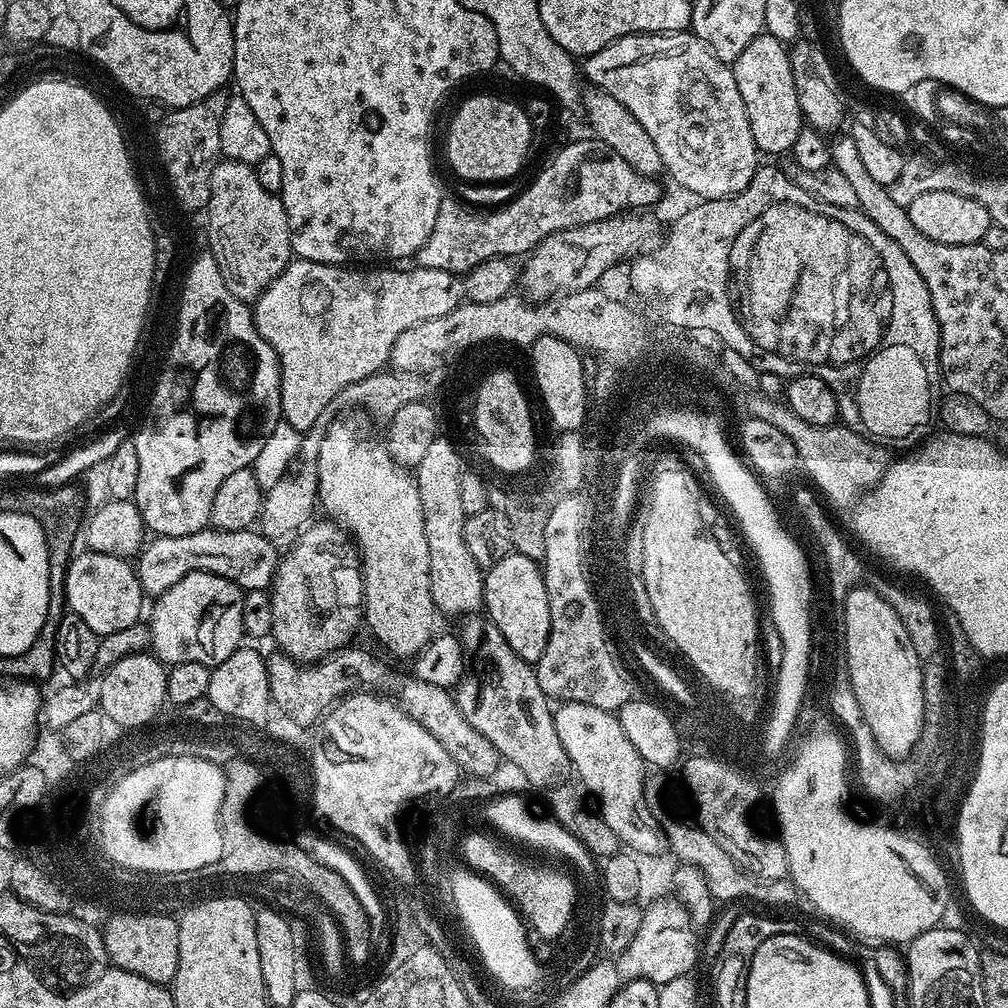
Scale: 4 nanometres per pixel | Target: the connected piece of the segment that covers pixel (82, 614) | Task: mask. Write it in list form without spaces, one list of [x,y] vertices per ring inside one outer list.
[[[81,551],[82,554],[73,555],[68,573],[62,585],[62,591],[67,607],[94,634],[106,637],[114,634],[114,630],[126,630],[126,626],[134,626],[141,619],[140,607],[146,601],[146,593],[140,586],[140,579],[136,577],[135,567],[123,556],[98,554],[97,552]]]

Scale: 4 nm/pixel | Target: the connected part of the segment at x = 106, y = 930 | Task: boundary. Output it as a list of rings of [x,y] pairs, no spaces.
[[[117,911],[102,924],[102,935],[111,967],[138,974],[155,984],[171,985],[178,970],[178,920],[151,912]]]

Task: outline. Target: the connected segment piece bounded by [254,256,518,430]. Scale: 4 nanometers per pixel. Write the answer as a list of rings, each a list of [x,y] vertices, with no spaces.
[[[502,256],[482,262],[463,275],[419,266],[368,266],[365,272],[352,267],[360,266],[293,259],[254,301],[258,334],[270,342],[280,363],[280,410],[283,419],[298,430],[313,427],[316,419],[327,410],[328,403],[339,397],[341,390],[381,371],[389,363],[392,347],[402,330],[430,322],[430,318],[442,318],[442,314],[450,314],[450,310],[457,308],[463,300],[470,304],[498,302],[513,291],[518,280],[517,261]]]

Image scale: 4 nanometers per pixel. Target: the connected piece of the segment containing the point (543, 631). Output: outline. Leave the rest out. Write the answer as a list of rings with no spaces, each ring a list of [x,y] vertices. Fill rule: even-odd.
[[[514,550],[487,569],[484,572],[482,608],[487,619],[491,620],[494,626],[498,626],[502,638],[510,642],[510,650],[514,650],[514,654],[529,662],[539,660],[548,641],[548,631],[552,623],[544,572],[535,559]]]

